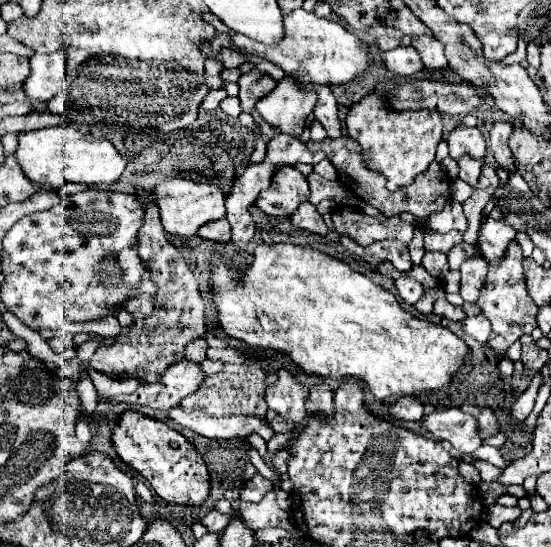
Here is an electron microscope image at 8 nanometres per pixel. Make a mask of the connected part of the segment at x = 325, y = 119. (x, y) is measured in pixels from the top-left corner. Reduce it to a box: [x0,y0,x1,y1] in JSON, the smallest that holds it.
[306,84,342,138]

